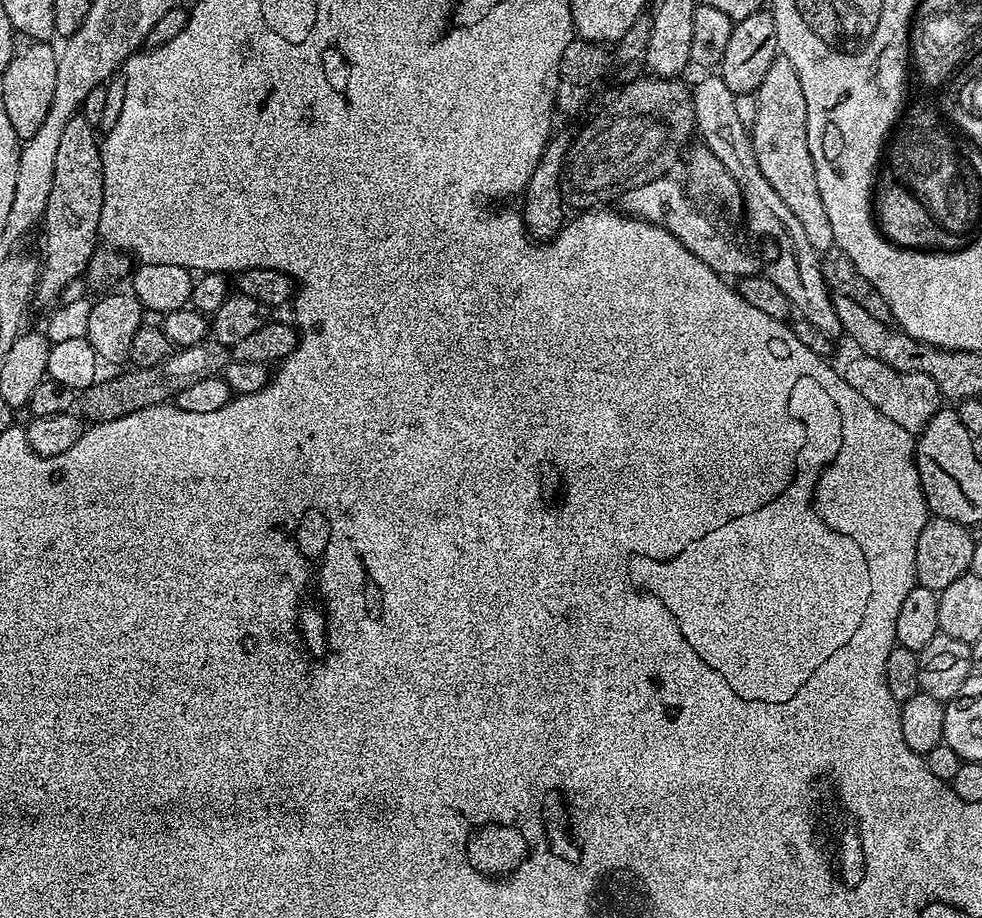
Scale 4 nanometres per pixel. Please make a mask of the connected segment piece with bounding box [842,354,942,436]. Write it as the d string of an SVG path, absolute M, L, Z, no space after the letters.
M863 354L856 356L842 370L844 381L895 425L902 426L912 435L919 435L942 408L942 397L937 383L929 375L896 371L880 359L872 359Z

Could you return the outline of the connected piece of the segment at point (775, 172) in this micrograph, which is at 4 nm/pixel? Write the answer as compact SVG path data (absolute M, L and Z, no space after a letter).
M777 55L754 95L756 111L750 129L754 158L758 158L758 166L766 182L774 186L778 198L782 198L794 218L802 222L802 230L810 246L814 246L818 254L824 254L828 247L833 247L834 241L830 218L826 218L826 208L818 194L818 180L814 178L814 158L810 158L806 138L806 97L802 95L802 82L798 82L798 70L794 70L794 65L785 56Z

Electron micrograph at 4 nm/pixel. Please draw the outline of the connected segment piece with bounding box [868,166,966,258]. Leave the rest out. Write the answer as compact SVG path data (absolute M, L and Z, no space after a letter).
M886 166L882 168L874 168L870 173L874 191L868 205L868 226L881 239L881 243L910 254L924 253L929 258L944 258L961 252L966 247L963 239L938 230L938 222L934 220L942 216L936 216L926 200L912 200L904 190L890 184L890 180L884 176Z

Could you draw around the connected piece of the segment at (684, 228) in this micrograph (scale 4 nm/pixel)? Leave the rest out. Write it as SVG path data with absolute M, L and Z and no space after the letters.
M671 175L657 179L657 184L650 184L636 192L629 192L628 196L619 197L619 207L626 207L628 211L636 211L637 215L647 216L649 220L656 220L656 223L664 223L671 228L672 232L678 235L678 242L698 258L698 262L706 262L710 270L714 270L725 278L739 278L742 276L757 275L756 260L744 248L739 248L728 236L723 236L718 230L717 222L696 216L691 208L688 208L687 201L680 195L677 185L679 179Z

